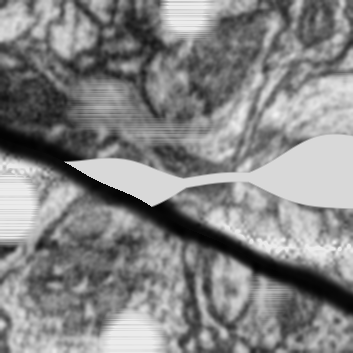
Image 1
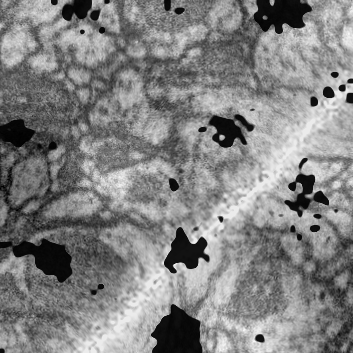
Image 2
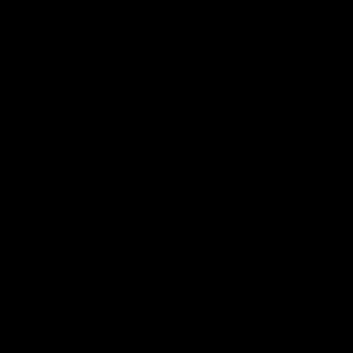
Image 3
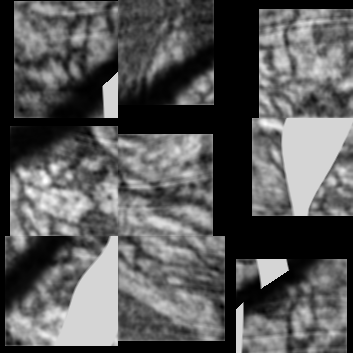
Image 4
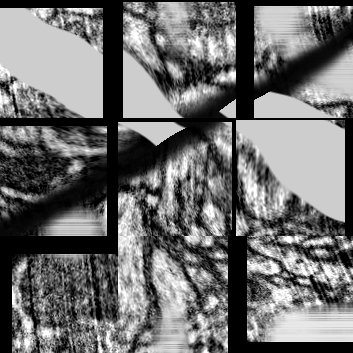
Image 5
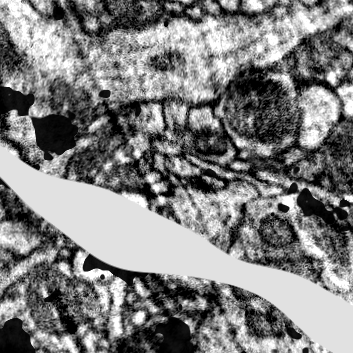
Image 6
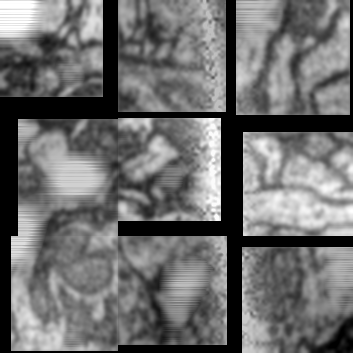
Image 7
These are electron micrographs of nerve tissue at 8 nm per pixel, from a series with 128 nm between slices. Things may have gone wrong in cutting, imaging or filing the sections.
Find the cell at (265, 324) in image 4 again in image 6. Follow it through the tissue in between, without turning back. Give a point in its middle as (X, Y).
(320, 109)

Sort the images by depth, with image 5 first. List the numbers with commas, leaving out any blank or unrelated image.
5, 2, 1, 7, 6, 4

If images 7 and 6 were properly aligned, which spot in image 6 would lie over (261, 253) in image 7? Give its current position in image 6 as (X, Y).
(78, 281)

